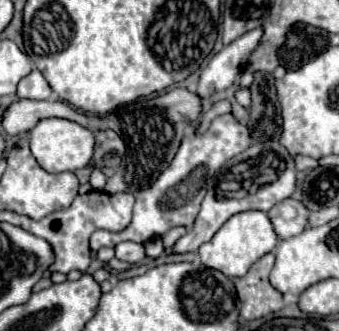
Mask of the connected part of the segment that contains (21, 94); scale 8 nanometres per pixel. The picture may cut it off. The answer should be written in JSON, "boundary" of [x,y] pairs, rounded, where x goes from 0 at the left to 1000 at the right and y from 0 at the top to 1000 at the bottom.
{"boundary":[[[97,208],[80,233],[68,233],[68,245],[56,245],[50,293],[56,299],[145,299],[150,293],[150,263],[115,208]]]}

